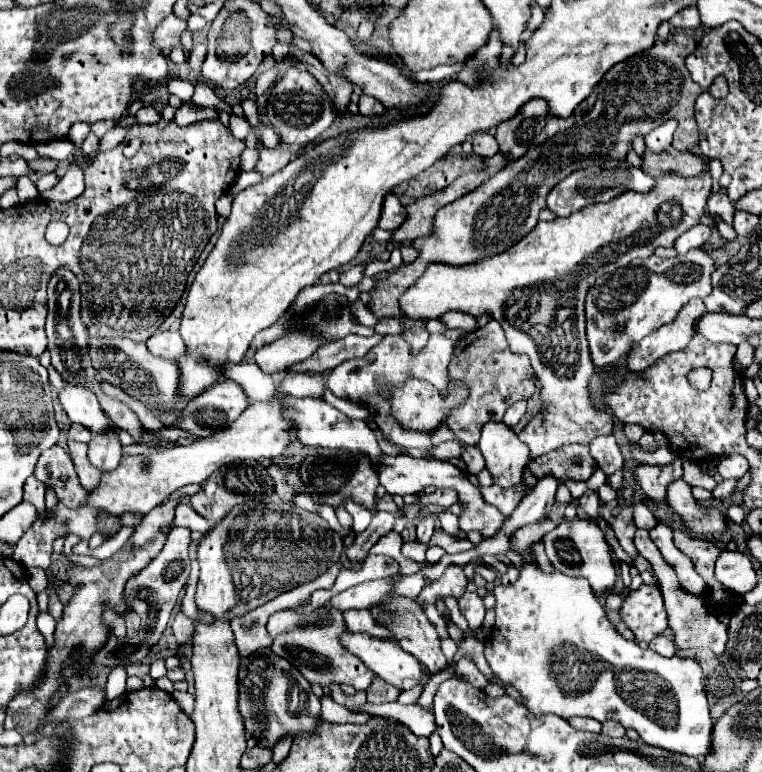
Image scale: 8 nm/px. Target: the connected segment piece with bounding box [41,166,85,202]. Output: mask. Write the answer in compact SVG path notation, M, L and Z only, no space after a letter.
M69 166L67 174L59 180L59 184L47 192L41 192L45 200L57 200L57 202L69 202L77 198L85 190L83 186L83 172L77 166Z

